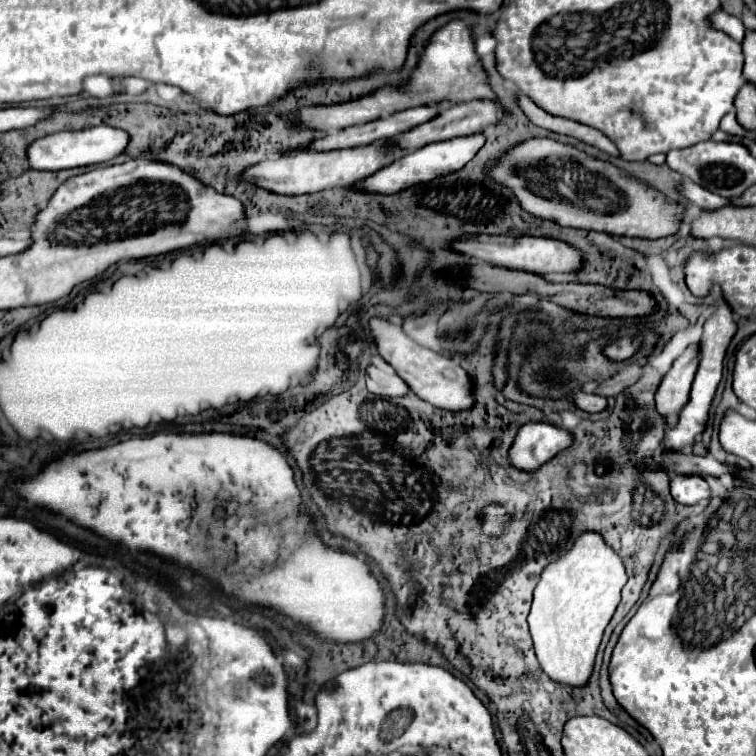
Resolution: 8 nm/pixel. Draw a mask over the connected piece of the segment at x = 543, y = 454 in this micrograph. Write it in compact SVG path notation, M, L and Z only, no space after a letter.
M525 423L509 449L511 465L517 471L533 473L557 453L573 445L573 435L551 423Z

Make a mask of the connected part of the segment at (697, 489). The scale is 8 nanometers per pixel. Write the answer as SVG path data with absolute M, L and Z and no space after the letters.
M673 477L671 479L671 495L681 505L695 505L701 499L711 497L709 483L703 477Z

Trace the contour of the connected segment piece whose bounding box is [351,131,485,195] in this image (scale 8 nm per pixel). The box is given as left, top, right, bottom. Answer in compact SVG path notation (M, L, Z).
M473 133L467 137L455 137L455 139L447 139L447 141L437 141L437 143L429 143L413 153L403 155L401 159L393 161L391 165L381 167L379 171L375 171L373 175L369 175L367 179L353 183L351 187L355 191L365 191L365 193L379 193L379 195L395 195L401 193L409 187L417 187L417 185L427 185L439 177L451 175L455 171L459 171L467 161L471 161L475 157L475 153L483 147L485 143L485 133Z

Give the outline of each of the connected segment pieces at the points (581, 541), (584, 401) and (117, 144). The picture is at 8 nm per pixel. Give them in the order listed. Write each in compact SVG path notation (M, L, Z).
M593 533L581 535L563 559L545 567L535 589L529 629L541 669L551 679L573 687L587 683L603 631L619 605L625 583L627 575L619 555Z
M581 391L575 399L577 407L583 409L583 411L589 411L589 413L599 413L599 411L605 411L607 409L607 399L601 397L601 395L595 395L595 393L585 393Z
M109 125L89 127L89 129L81 129L81 131L57 131L57 133L31 141L27 145L27 159L29 159L31 169L61 171L61 169L105 163L105 161L117 157L119 153L123 153L127 143L129 143L129 135L125 135L121 129L115 129Z

